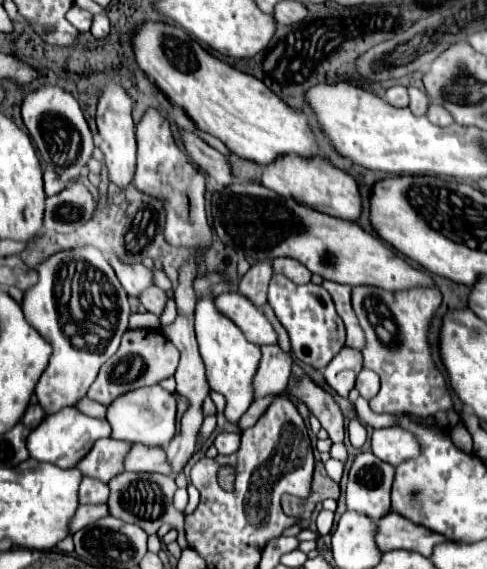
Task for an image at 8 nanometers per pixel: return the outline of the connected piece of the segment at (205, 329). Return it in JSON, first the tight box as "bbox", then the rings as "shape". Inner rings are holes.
{"bbox":[194,290,260,422],"shape":[[[210,290],[200,294],[194,320],[196,320],[194,324],[196,324],[196,338],[198,338],[198,346],[200,346],[200,356],[206,364],[206,376],[208,376],[210,390],[220,392],[226,398],[224,416],[230,422],[238,422],[240,416],[248,410],[248,406],[254,400],[252,378],[256,376],[256,370],[258,370],[260,346],[248,342],[244,338],[244,334],[238,330],[238,326],[216,310],[214,298],[210,296]]]}

